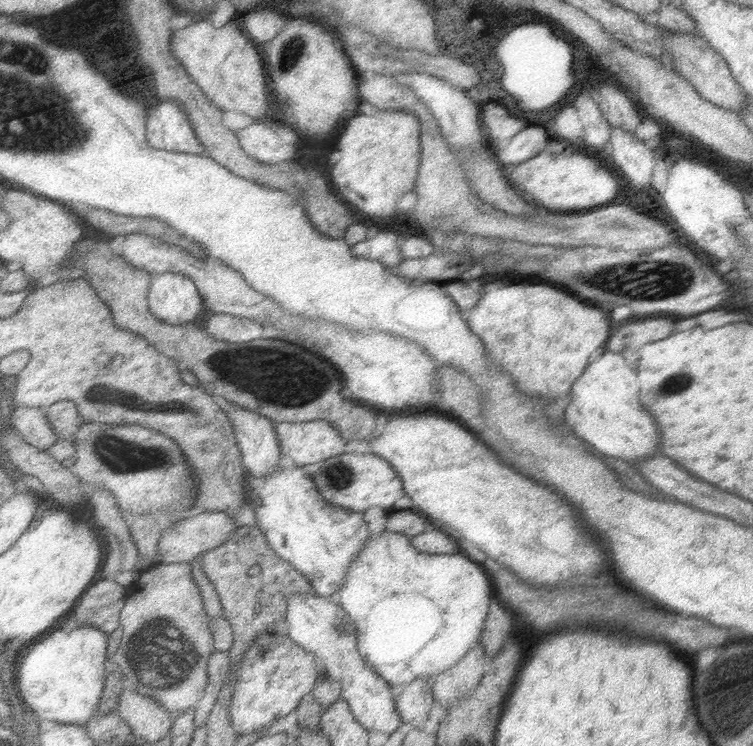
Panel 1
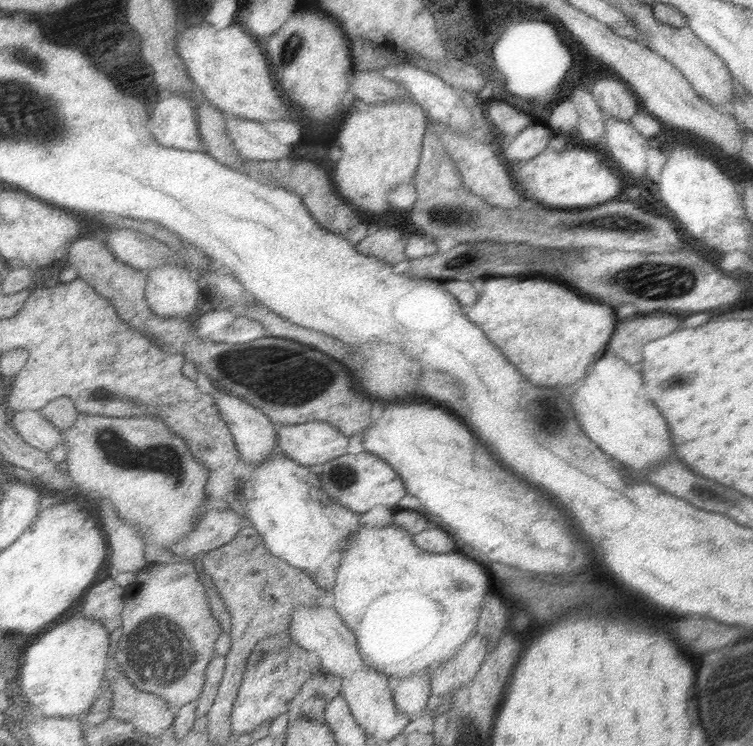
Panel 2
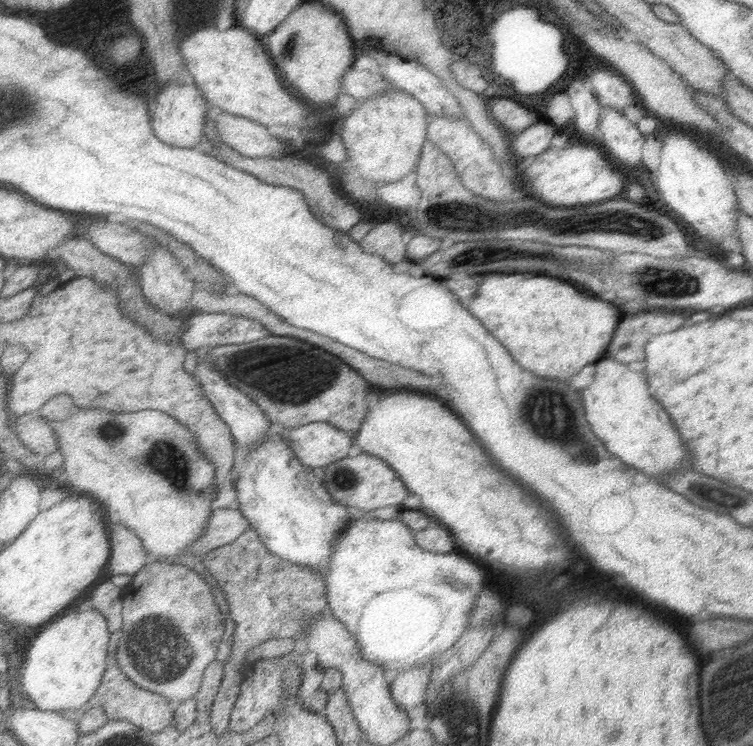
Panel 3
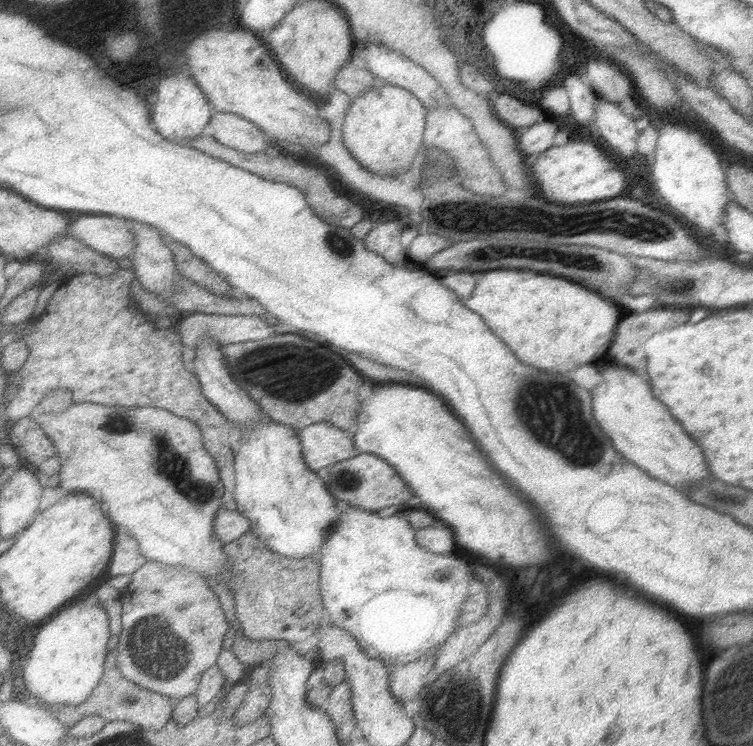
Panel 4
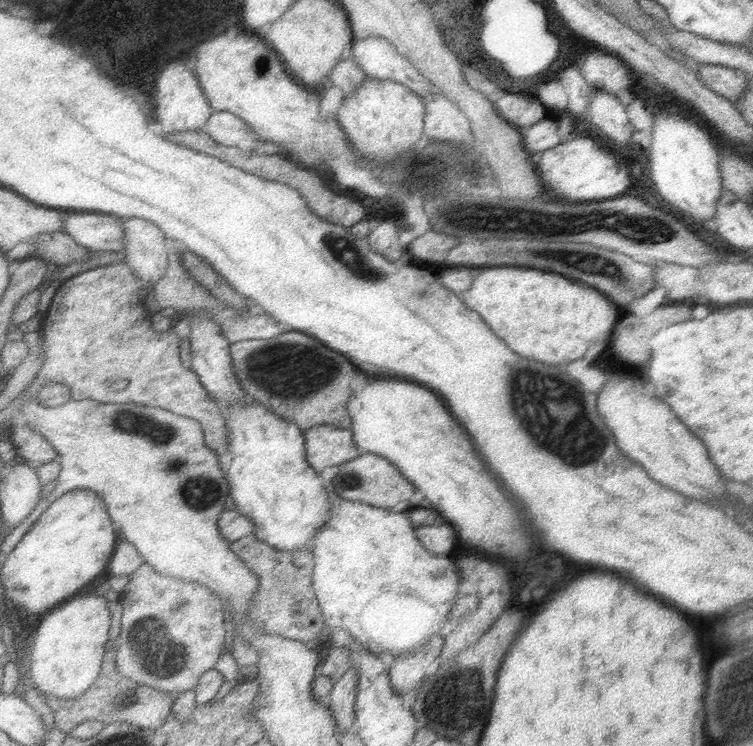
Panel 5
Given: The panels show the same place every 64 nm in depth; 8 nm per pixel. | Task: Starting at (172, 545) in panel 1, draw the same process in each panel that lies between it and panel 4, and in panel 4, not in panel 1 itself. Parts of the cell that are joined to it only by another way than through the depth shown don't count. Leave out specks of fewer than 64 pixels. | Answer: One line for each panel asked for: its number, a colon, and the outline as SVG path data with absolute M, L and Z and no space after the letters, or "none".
2: M209 510L205 512L201 524L197 524L195 532L187 536L181 544L173 546L173 554L189 556L189 558L201 558L203 554L215 552L217 548L223 548L225 544L233 542L245 526L251 526L251 522L245 516L239 516L235 510Z
3: M219 508L213 512L213 518L209 522L209 530L205 536L193 546L197 552L217 550L221 546L237 542L247 530L251 528L251 520L243 514L243 510L231 510L231 508Z
4: M223 506L219 510L215 530L219 540L223 540L225 544L231 544L243 538L245 534L249 534L253 530L253 522L243 512L239 512L237 506Z

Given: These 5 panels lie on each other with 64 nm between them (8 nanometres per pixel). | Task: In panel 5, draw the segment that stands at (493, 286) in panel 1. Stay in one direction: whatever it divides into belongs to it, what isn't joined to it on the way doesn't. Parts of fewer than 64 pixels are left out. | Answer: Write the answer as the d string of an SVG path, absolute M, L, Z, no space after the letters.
M487 266L477 272L477 278L471 290L463 296L465 304L479 312L481 318L493 324L493 330L515 350L521 352L525 358L539 358L547 364L563 364L563 362L577 362L579 358L587 356L587 350L593 342L611 342L615 334L615 326L619 322L617 306L599 290L591 288L589 284L577 282L573 278L545 272L527 266Z

